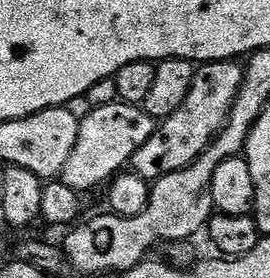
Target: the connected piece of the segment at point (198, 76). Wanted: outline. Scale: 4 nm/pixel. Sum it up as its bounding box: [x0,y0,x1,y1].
[129,60,243,183]

